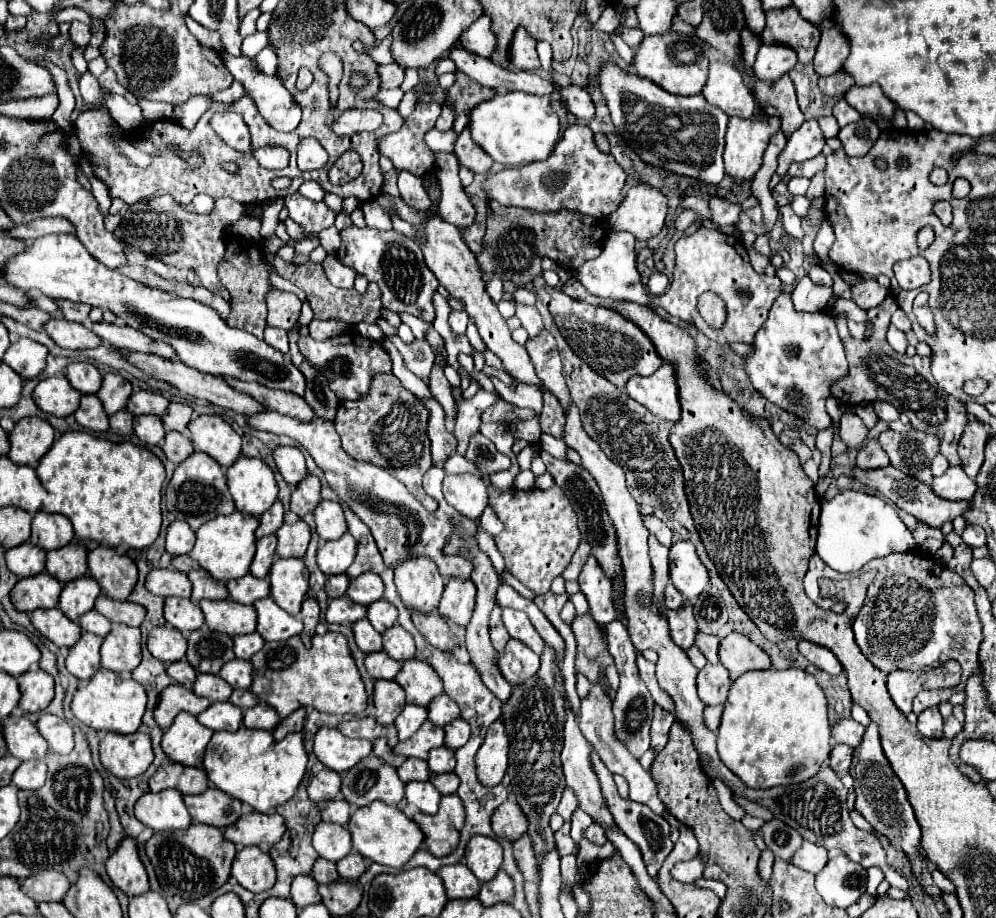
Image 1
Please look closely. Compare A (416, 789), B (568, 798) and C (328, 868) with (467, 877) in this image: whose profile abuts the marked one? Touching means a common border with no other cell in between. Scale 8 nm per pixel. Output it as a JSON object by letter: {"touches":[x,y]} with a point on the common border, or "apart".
{"A":"apart","B":"apart","C":"apart"}

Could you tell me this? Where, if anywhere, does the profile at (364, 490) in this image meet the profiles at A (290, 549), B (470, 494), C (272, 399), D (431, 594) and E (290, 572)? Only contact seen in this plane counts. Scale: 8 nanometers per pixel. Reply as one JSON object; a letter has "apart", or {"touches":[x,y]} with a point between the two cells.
{"A":"apart","B":{"touches":[452,505]},"C":{"touches":[290,416]},"D":{"touches":[428,557]},"E":"apart"}

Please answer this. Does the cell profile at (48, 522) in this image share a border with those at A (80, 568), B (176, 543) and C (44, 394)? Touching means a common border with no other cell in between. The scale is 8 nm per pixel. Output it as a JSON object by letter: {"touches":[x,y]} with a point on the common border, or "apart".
{"A":{"touches":[62,546]},"B":"apart","C":"apart"}

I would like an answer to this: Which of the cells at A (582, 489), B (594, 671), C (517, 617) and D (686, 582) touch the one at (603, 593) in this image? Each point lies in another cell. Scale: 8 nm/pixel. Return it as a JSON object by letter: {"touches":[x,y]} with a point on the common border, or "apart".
{"A":{"touches":[601,568]},"B":{"touches":[596,620]},"C":"apart","D":"apart"}

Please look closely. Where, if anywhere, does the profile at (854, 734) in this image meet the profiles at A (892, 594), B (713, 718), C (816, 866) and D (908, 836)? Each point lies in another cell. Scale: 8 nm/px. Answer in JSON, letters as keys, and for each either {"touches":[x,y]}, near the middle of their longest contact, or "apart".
{"A":"apart","B":"apart","C":"apart","D":{"touches":[861,739]}}

